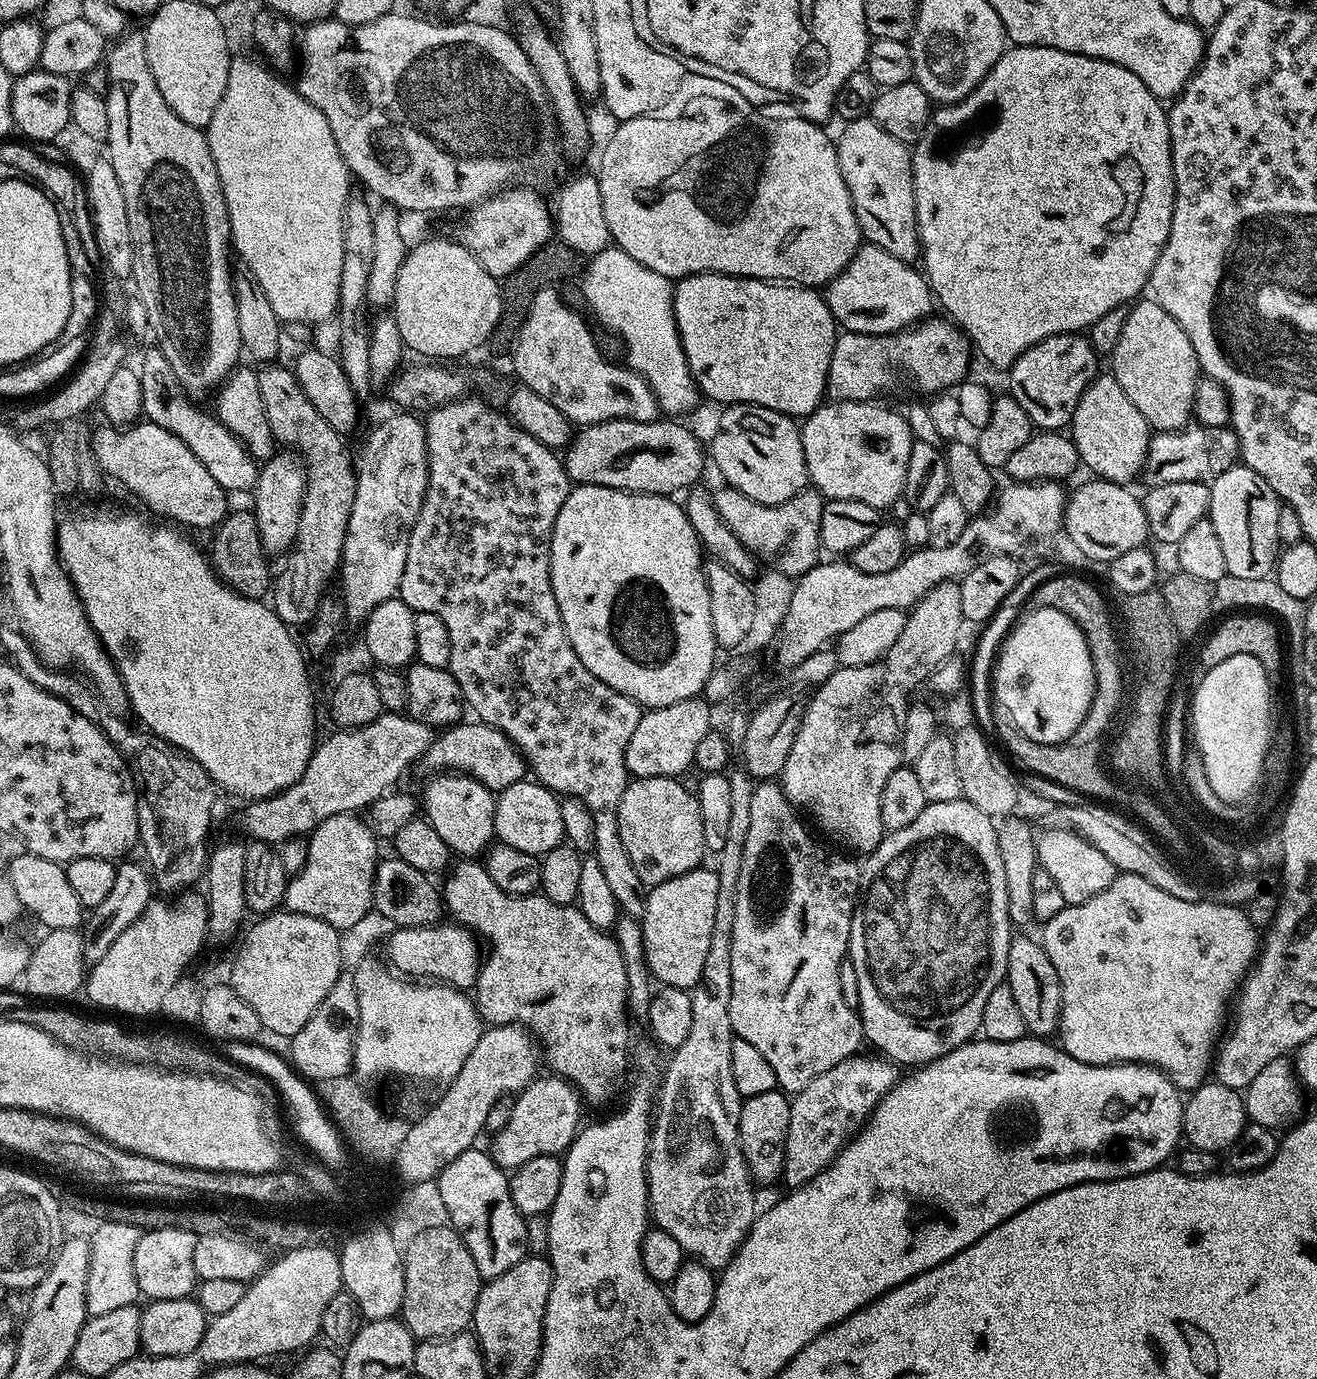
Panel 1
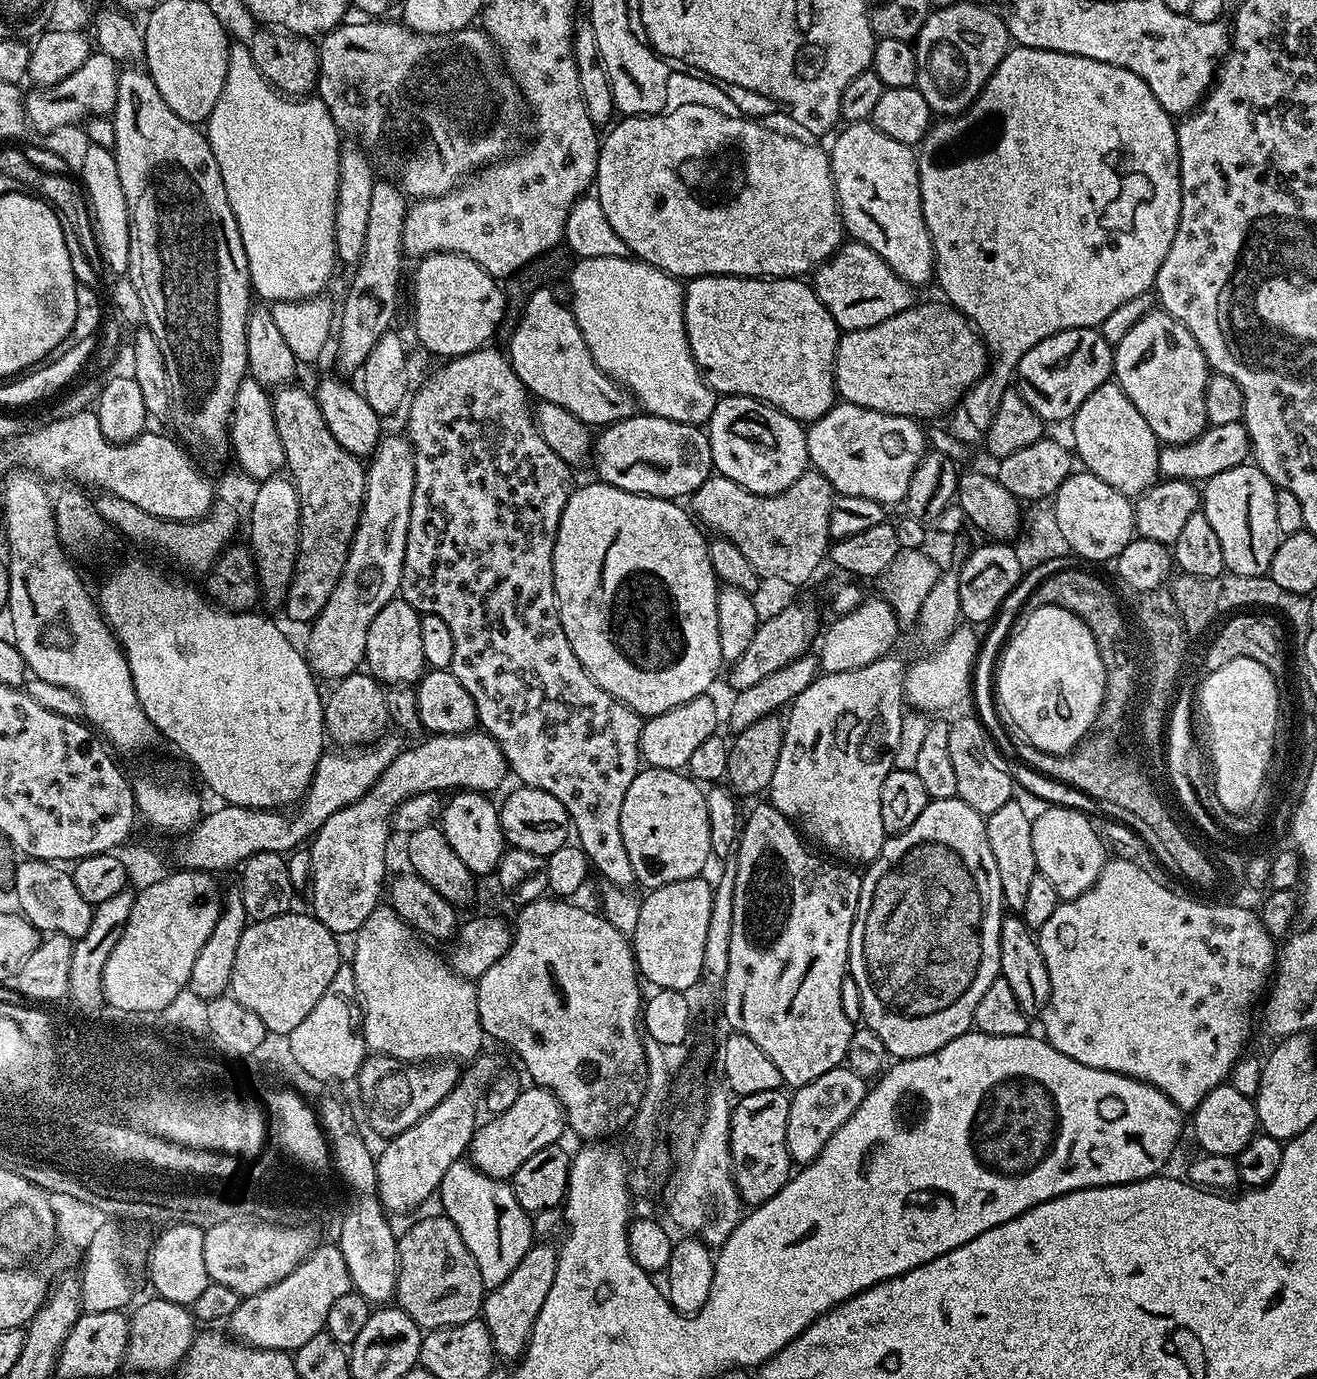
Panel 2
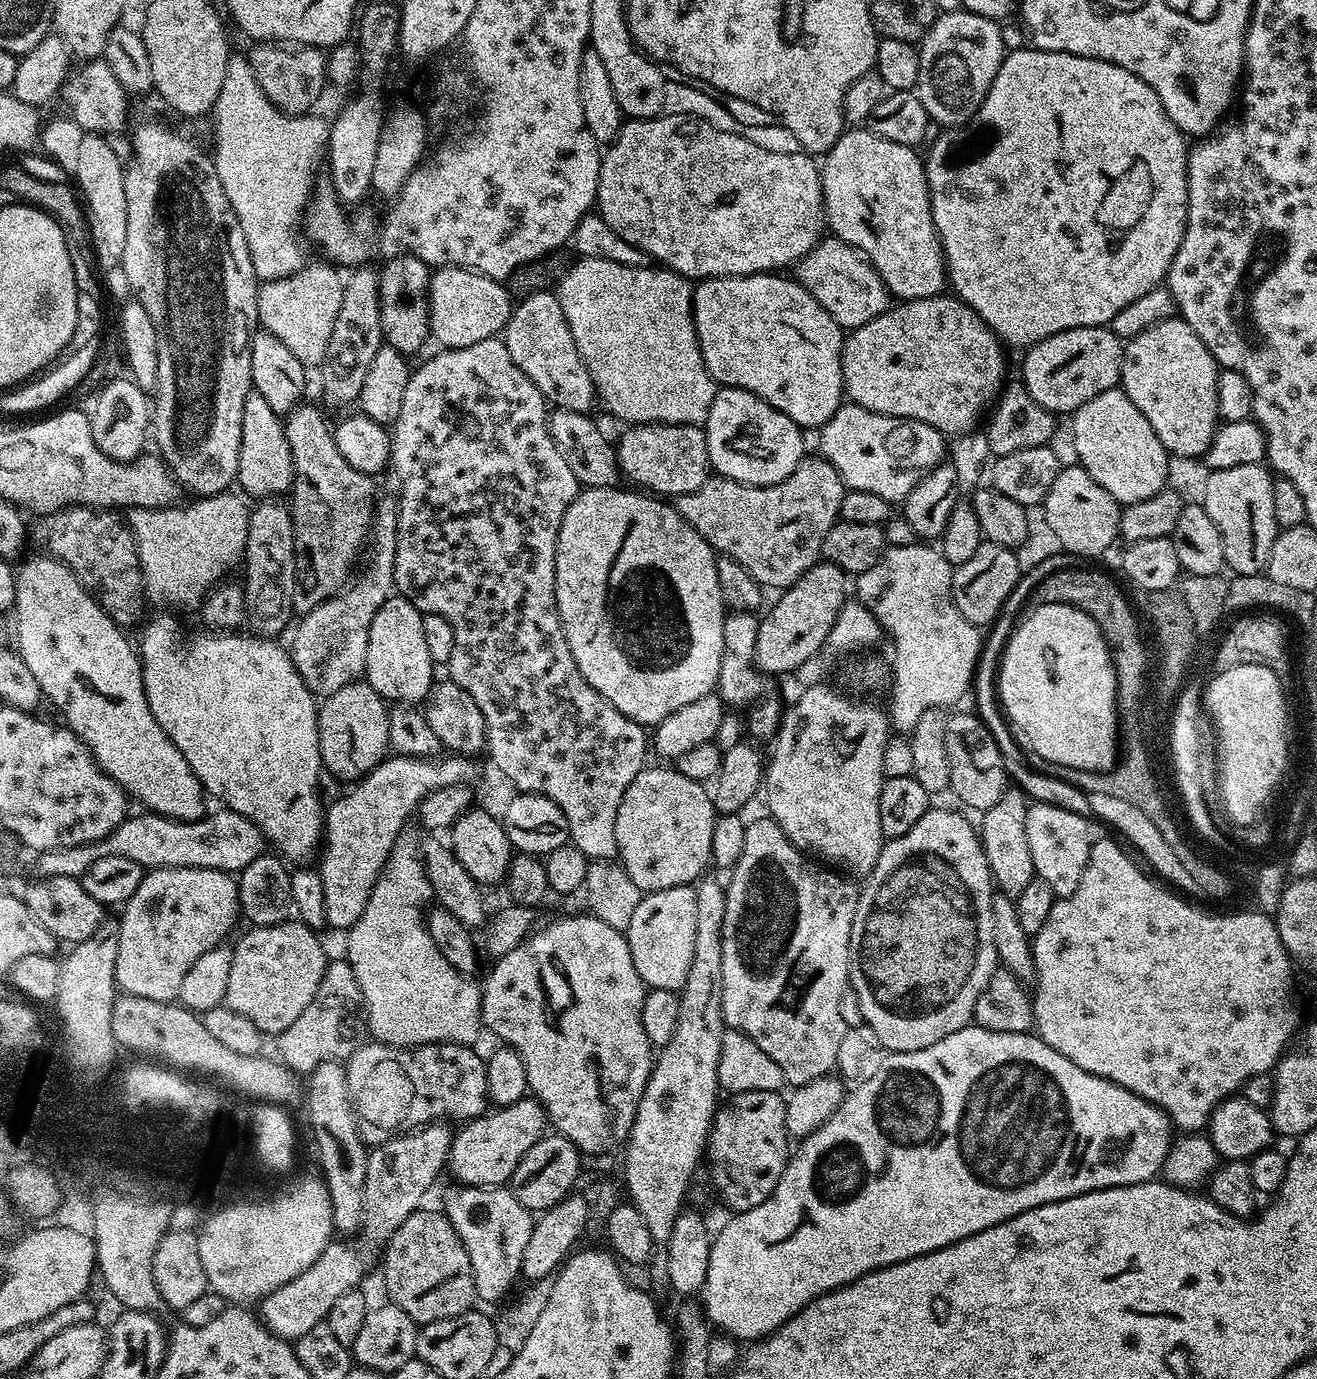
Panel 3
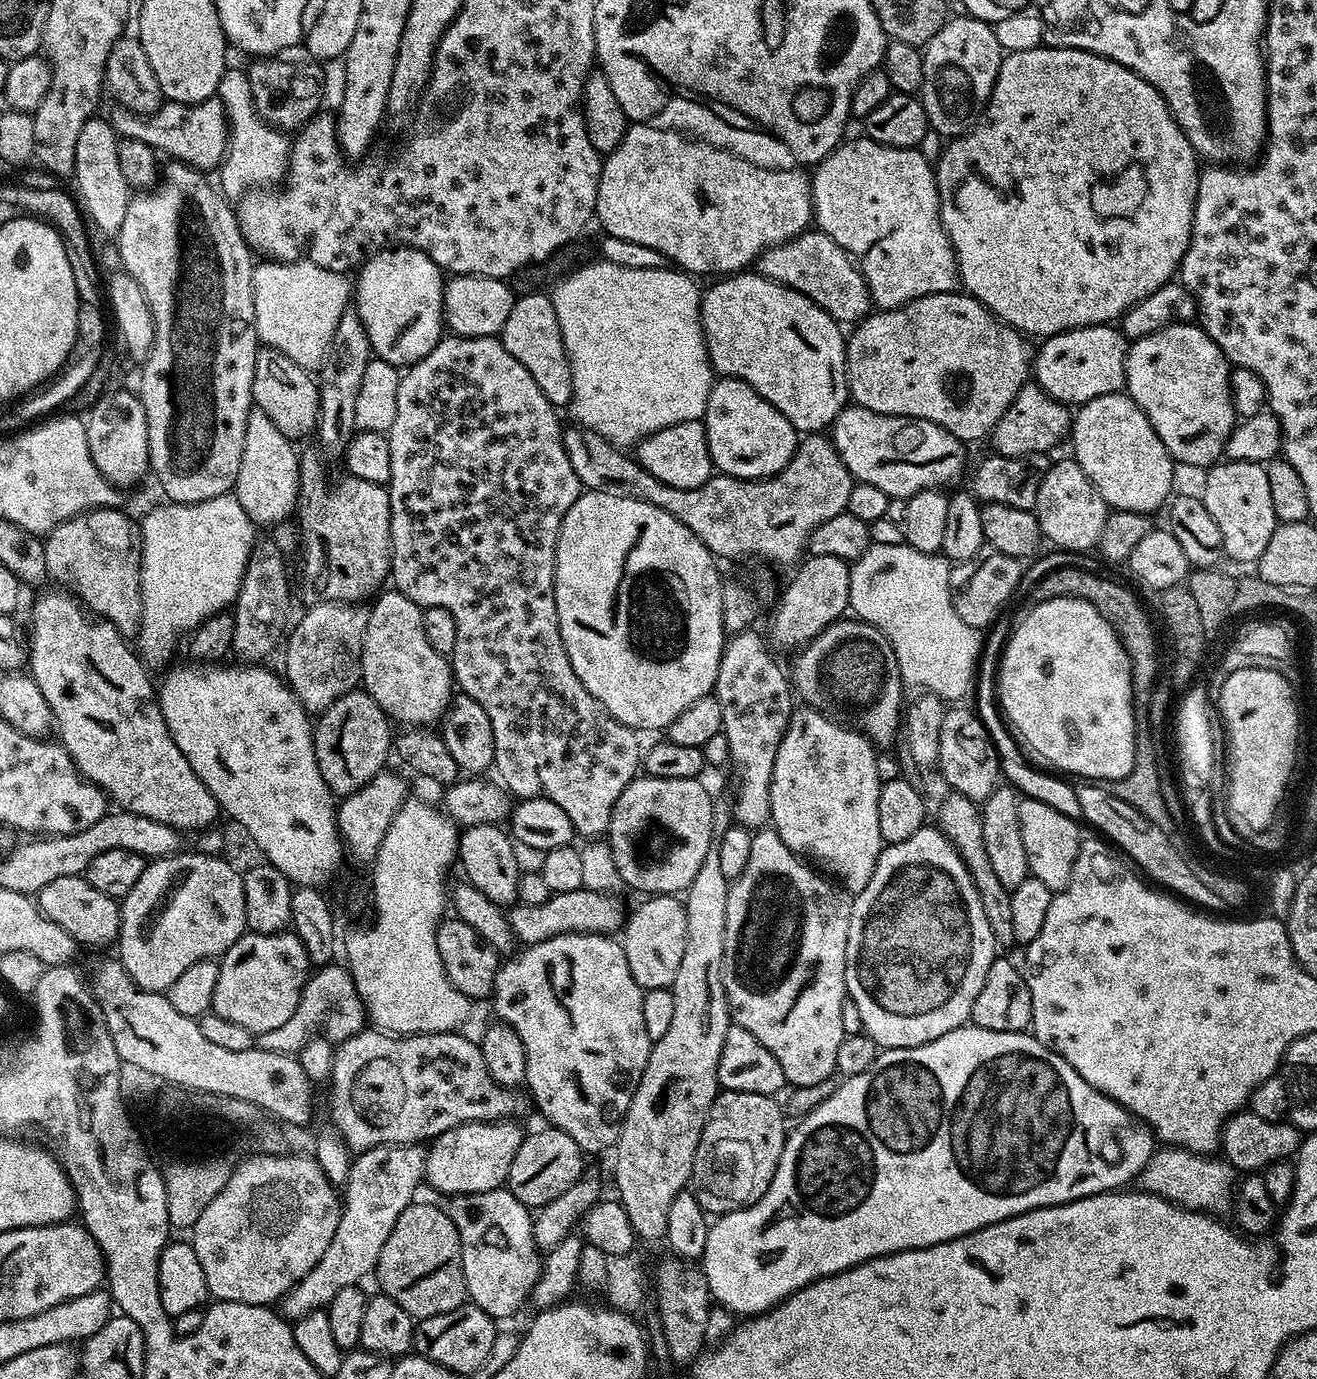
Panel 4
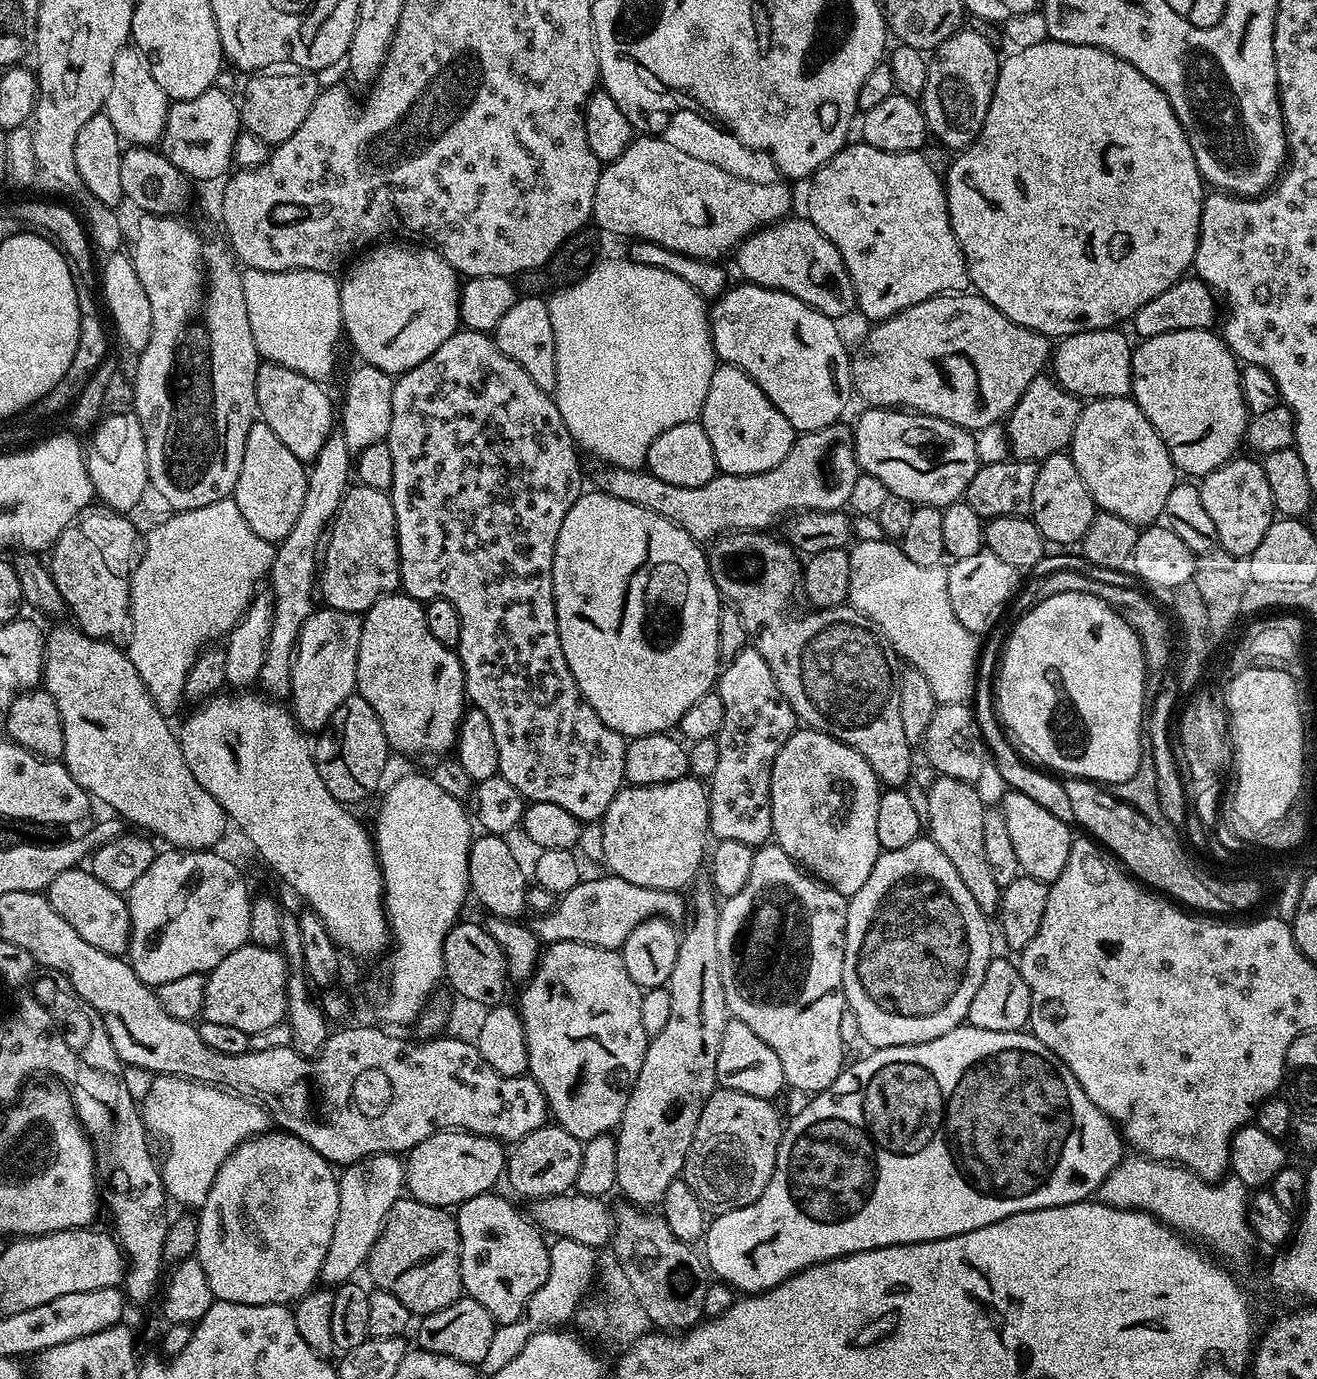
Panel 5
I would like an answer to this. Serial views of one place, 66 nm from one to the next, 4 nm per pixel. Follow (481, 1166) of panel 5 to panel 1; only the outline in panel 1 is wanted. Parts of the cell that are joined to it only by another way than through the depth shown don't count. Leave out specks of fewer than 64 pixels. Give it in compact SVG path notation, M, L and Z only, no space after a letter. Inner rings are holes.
M547 1075L533 1080L515 1097L510 1122L501 1132L491 1137L490 1155L505 1170L521 1168L523 1164L530 1162L530 1158L560 1156L567 1152L582 1127L582 1097L575 1084L565 1080L563 1076Z

